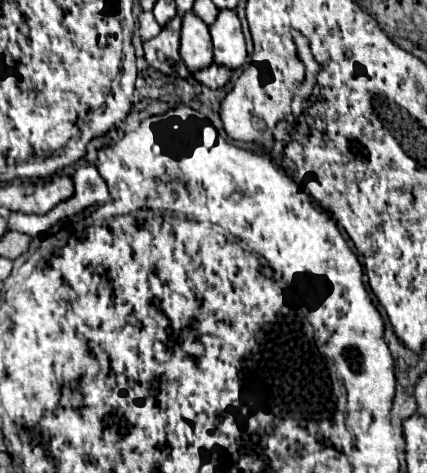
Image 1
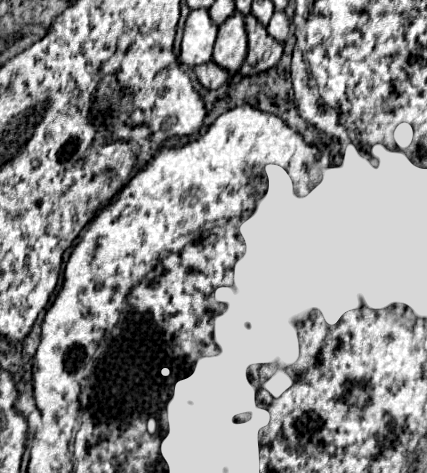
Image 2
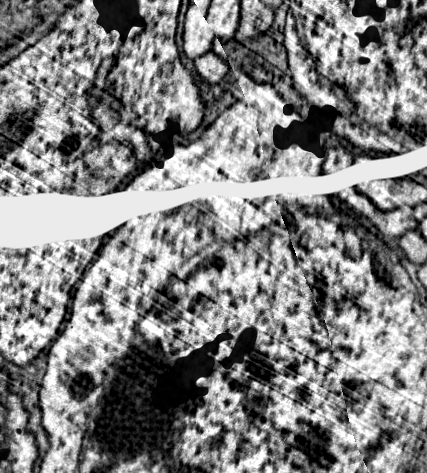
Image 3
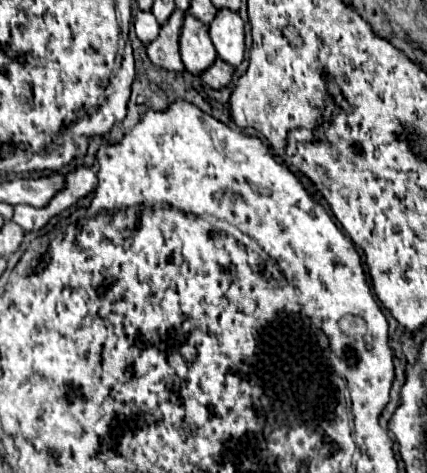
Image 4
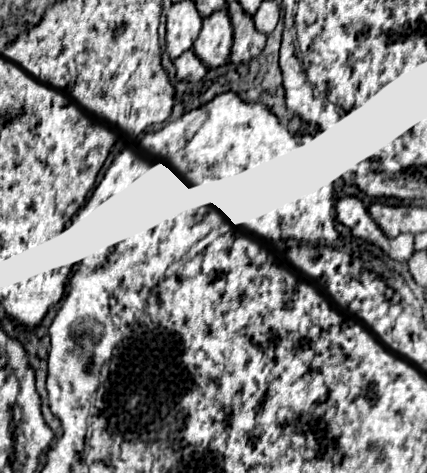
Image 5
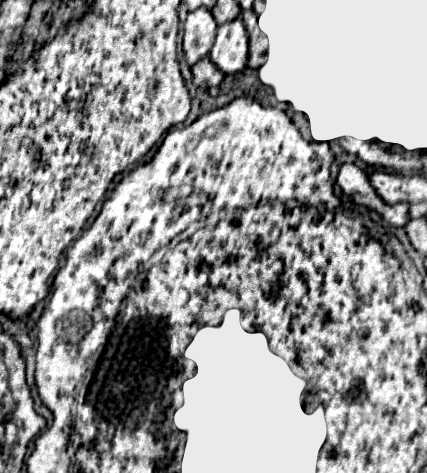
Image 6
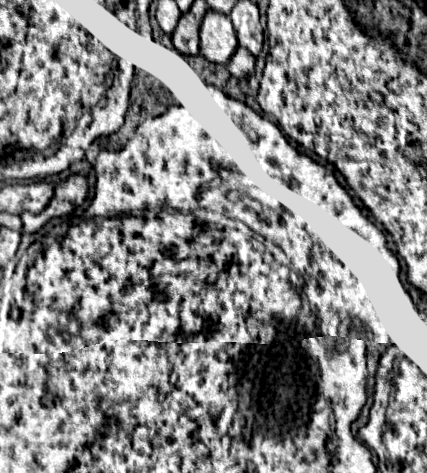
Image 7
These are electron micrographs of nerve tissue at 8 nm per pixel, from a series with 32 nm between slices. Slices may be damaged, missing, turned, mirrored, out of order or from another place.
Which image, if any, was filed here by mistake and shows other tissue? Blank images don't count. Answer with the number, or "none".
none

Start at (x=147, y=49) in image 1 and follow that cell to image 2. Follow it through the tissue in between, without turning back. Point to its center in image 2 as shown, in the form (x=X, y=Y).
(x=264, y=53)

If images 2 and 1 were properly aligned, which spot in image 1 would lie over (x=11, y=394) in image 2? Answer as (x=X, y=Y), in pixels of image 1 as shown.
(x=415, y=394)

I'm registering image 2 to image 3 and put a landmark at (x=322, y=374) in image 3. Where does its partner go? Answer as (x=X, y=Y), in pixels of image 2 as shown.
(x=316, y=351)

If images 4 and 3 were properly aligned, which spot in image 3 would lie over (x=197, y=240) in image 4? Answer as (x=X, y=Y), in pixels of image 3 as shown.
(x=236, y=267)

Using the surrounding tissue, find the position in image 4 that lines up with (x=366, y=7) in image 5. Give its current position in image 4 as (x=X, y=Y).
(x=46, y=24)

